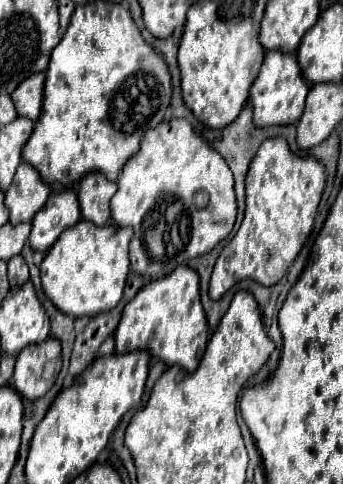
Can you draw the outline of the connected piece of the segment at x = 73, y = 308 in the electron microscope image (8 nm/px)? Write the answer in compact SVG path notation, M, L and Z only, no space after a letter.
M78 221L74 227L64 229L64 233L58 237L58 241L52 245L48 255L42 261L42 289L46 297L66 315L82 317L82 315L96 315L108 309L114 309L116 303L122 297L126 277L130 271L130 261L128 261L128 245L132 239L132 229L130 227L118 227L114 223L96 227L90 221Z

